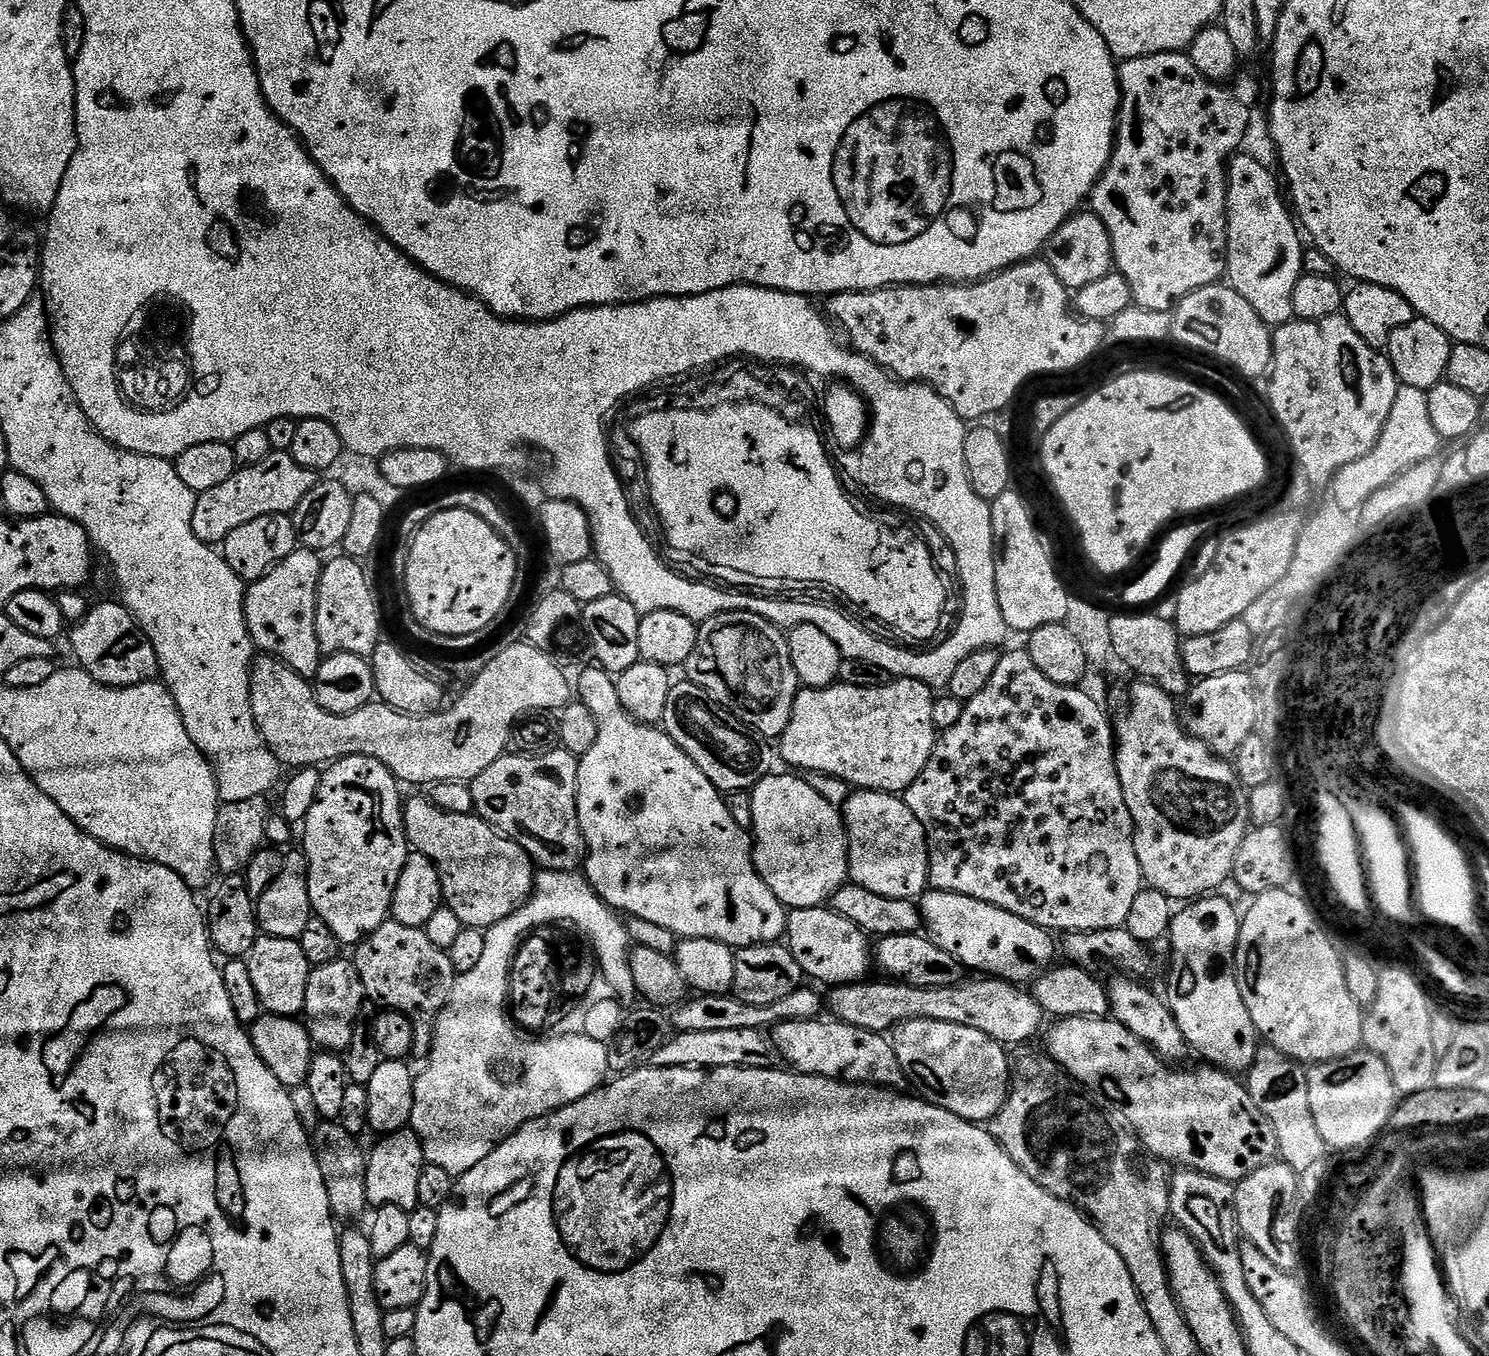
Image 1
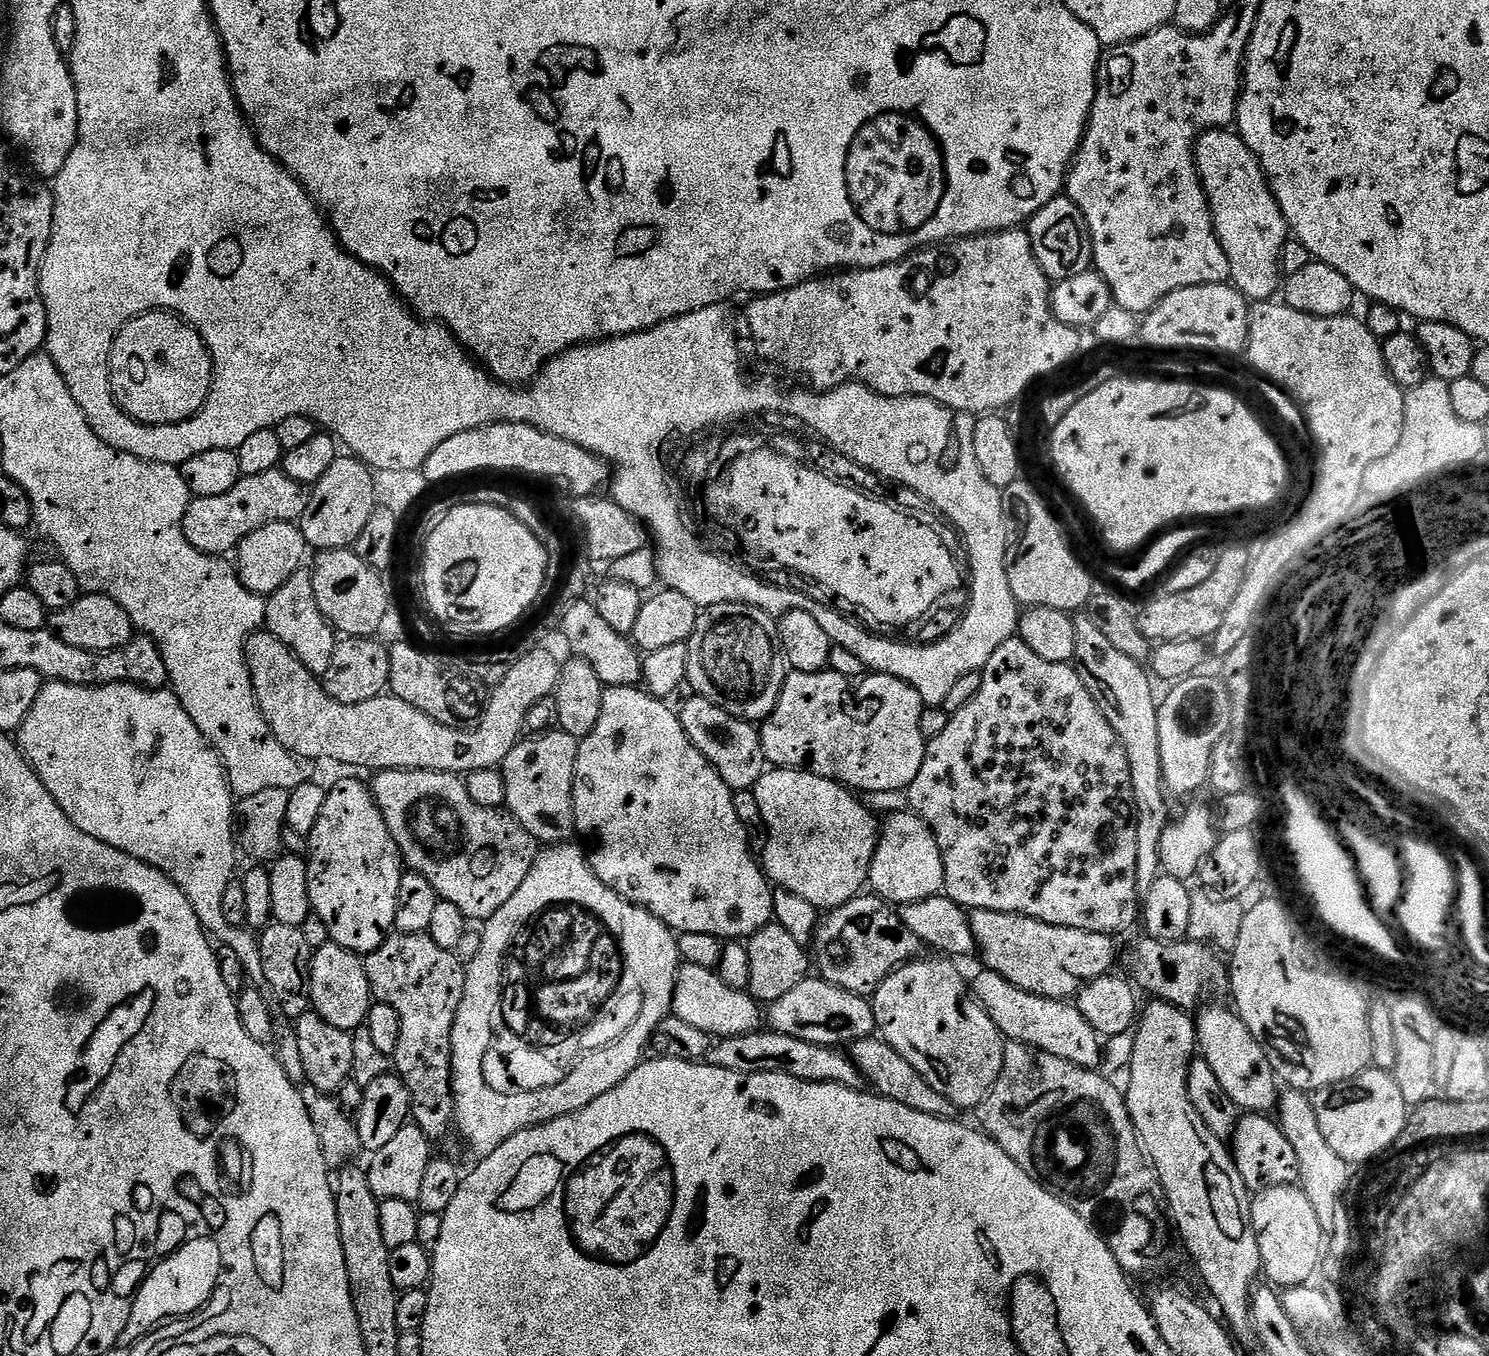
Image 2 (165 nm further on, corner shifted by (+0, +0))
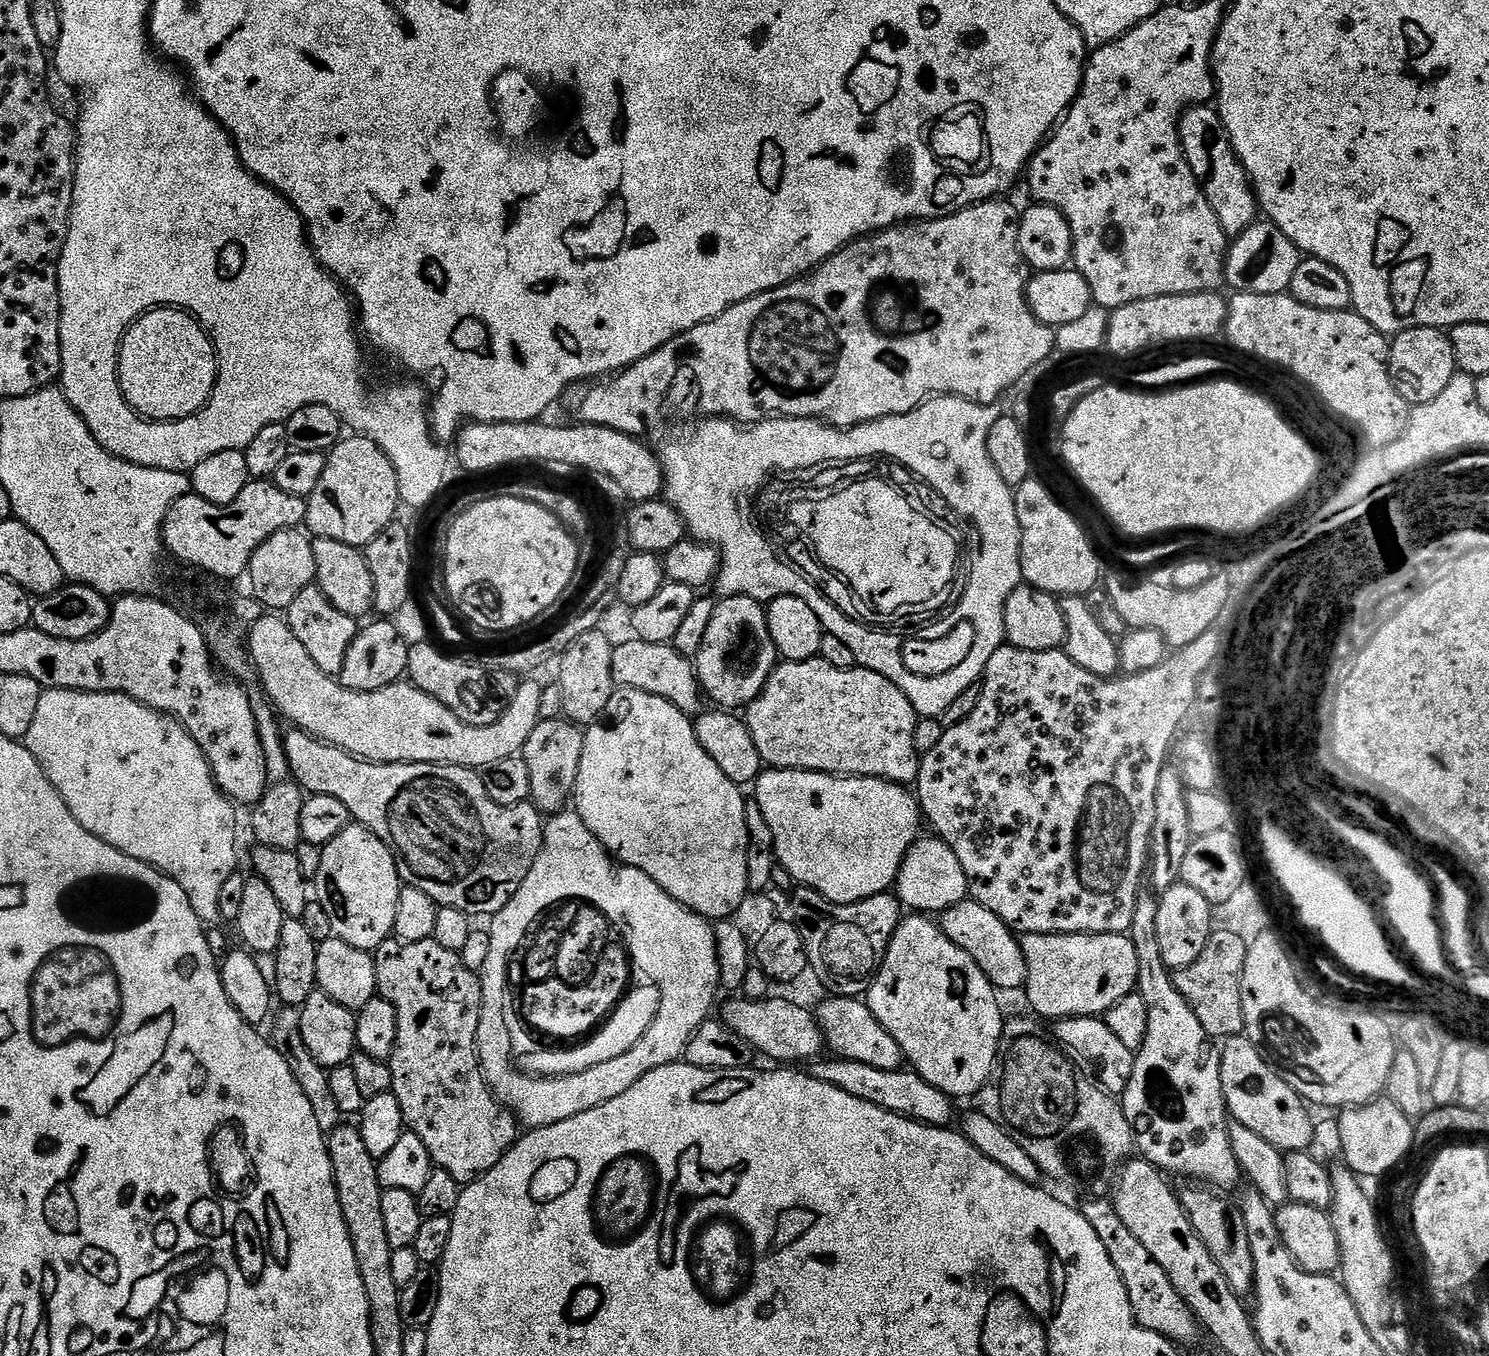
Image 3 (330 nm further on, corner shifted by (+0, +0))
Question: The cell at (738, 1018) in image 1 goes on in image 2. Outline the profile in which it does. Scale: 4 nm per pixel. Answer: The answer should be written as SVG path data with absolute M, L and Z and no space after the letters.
M819 978L798 982L794 990L767 1005L766 1024L771 1031L790 1034L790 1038L802 1038L802 1042L814 1042L827 1048L851 1046L854 1041L876 1032L871 999L842 990Z

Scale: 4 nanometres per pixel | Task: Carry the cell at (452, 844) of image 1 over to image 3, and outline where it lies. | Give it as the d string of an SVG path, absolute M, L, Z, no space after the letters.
M292 730L292 733L287 733L284 736L284 749L291 775L294 777L295 783L299 784L305 793L338 798L338 802L342 802L342 806L346 806L349 817L355 823L364 825L380 840L390 841L390 847L397 859L396 869L401 881L409 888L417 888L430 894L430 898L435 900L437 905L445 908L457 908L473 918L495 916L498 910L502 910L502 906L506 906L506 902L510 902L510 898L514 898L518 886L522 886L526 874L530 874L530 870L540 853L540 847L544 845L545 821L536 805L525 802L514 806L498 806L498 802L494 802L486 794L483 775L471 768L463 768L453 764L374 764L370 760L361 760L359 756L352 756L349 752L343 752L340 748L325 744L323 740L317 740L309 736L307 732L299 730Z

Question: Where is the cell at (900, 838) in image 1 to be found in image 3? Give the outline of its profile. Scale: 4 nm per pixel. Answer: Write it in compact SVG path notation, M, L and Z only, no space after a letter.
M939 838L924 839L917 839L904 856L894 892L901 905L913 913L939 914L966 899L970 892L970 881L962 870L962 862L958 862L947 842Z

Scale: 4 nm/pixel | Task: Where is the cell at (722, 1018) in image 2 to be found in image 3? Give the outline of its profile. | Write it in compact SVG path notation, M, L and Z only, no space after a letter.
M737 998L725 1006L722 1019L726 1026L730 1026L730 1030L734 1030L734 1034L746 1038L746 1042L750 1042L750 1046L755 1048L761 1057L769 1056L770 1059L780 1060L776 1062L783 1062L788 1066L795 1065L795 1060L811 1062L826 1048L824 1035L815 1015L792 1000Z

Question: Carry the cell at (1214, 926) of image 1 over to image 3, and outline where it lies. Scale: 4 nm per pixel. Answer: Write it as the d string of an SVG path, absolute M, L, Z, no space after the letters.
M1247 1035L1229 1036L1223 1044L1224 1048L1220 1052L1220 1081L1229 1117L1235 1123L1246 1126L1246 1130L1254 1130L1254 1134L1266 1138L1270 1146L1279 1148L1285 1154L1311 1149L1316 1128L1312 1125L1312 1116L1307 1112L1309 1109L1304 1097L1298 1095L1277 1074L1275 1068L1266 1063Z

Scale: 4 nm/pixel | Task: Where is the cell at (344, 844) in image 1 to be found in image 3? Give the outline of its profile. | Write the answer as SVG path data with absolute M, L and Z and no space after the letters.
M355 822L338 834L329 844L320 849L321 865L314 877L314 896L326 910L330 918L332 935L342 942L350 942L350 946L358 946L358 950L375 953L392 935L394 914L398 910L398 898L402 881L396 869L397 859L389 845L380 840L364 825Z

